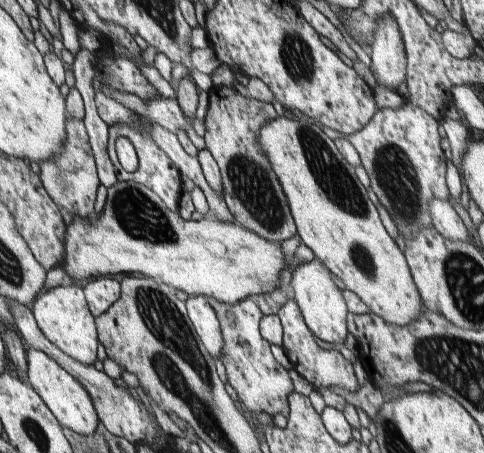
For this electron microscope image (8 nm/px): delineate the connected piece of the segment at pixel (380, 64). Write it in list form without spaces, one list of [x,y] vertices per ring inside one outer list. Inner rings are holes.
[[[387,15],[377,19],[377,27],[373,42],[369,49],[371,56],[371,71],[380,86],[397,93],[397,88],[406,82],[406,55],[404,54],[404,44],[398,22],[394,17]]]

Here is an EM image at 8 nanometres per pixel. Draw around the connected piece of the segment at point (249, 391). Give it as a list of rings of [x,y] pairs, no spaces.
[[[206,297],[217,314],[221,324],[223,338],[224,364],[228,382],[236,391],[239,400],[246,410],[257,413],[268,413],[270,416],[282,414],[289,417],[287,396],[295,390],[292,379],[270,351],[270,343],[261,335],[259,322],[264,316],[255,298],[247,297],[237,304],[229,305],[212,297]]]

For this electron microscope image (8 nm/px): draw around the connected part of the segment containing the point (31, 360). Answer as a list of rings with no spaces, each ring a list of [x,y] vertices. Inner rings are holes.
[[[35,348],[26,349],[27,370],[29,383],[32,388],[45,400],[48,408],[51,409],[59,419],[60,424],[71,428],[80,435],[91,435],[98,426],[98,414],[89,392],[83,387],[82,382],[77,381],[57,361],[52,360],[44,351]]]

